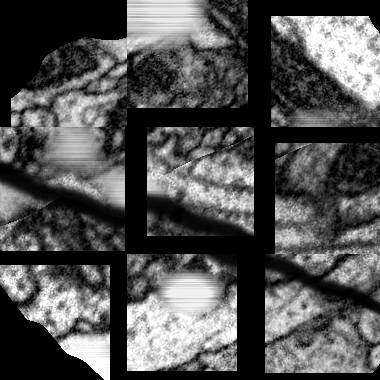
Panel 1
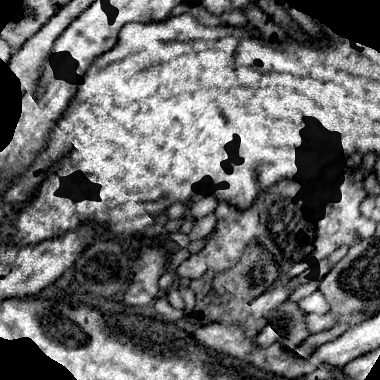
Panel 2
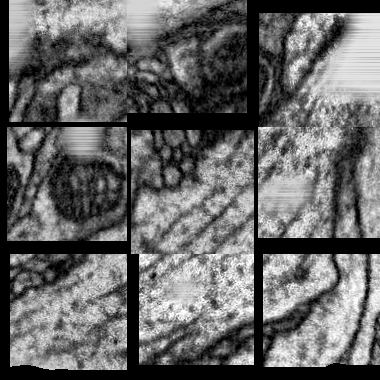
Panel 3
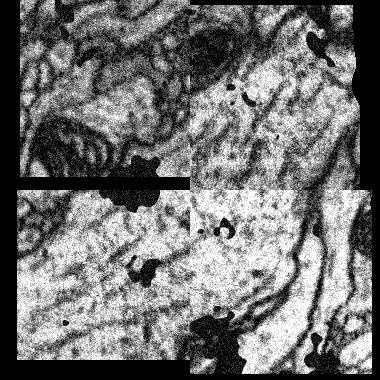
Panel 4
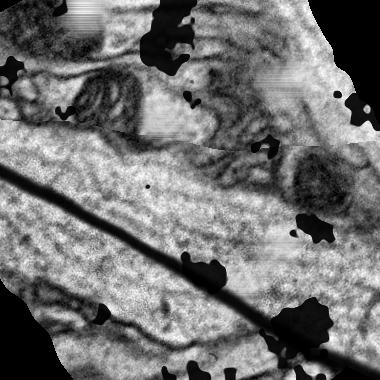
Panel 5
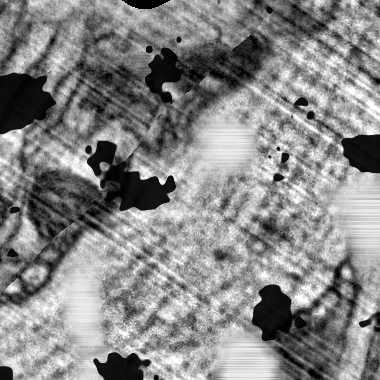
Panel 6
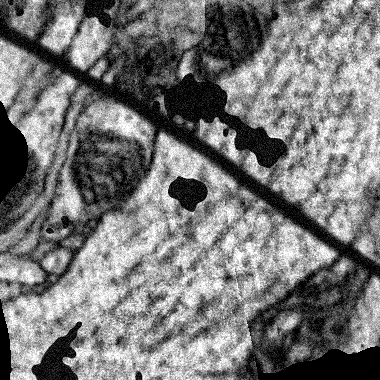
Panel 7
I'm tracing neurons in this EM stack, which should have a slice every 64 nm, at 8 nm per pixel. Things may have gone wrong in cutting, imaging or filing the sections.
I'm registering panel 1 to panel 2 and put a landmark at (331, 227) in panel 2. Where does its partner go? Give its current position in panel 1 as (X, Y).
(90, 116)

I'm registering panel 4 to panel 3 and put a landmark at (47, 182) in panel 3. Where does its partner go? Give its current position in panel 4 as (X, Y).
(39, 144)

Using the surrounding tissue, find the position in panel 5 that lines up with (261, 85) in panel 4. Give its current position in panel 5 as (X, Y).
(320, 263)

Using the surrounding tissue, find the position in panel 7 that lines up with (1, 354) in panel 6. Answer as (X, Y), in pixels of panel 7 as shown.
(21, 347)

